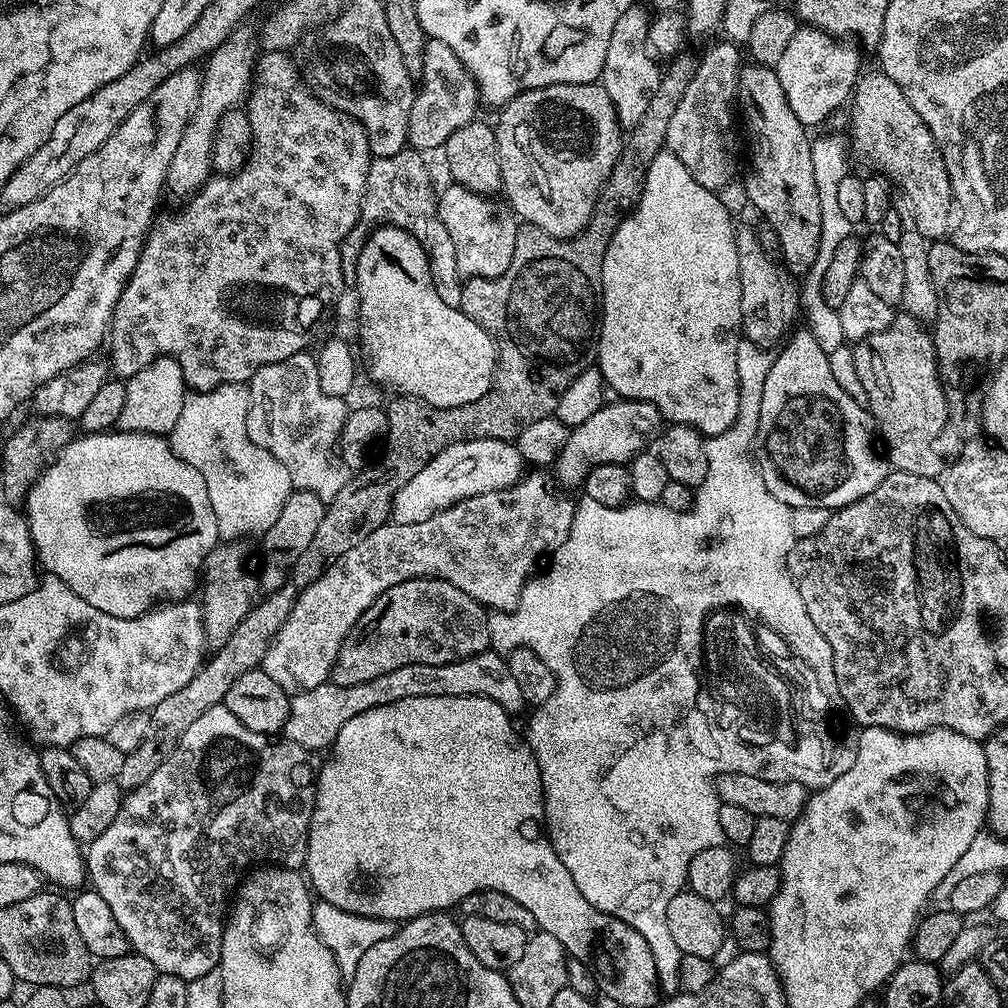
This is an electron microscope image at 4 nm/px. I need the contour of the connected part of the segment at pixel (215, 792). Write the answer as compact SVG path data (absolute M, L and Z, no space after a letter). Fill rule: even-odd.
M226 707L206 710L206 714L202 714L202 718L198 718L190 726L190 730L182 734L178 746L166 758L166 762L162 762L162 766L158 766L158 770L154 770L154 774L150 774L146 782L127 793L118 810L118 818L114 818L106 834L102 834L92 844L87 845L86 876L90 884L92 880L91 887L98 894L102 894L102 899L106 901L106 906L110 906L114 918L118 918L118 926L122 928L122 934L126 934L131 951L154 962L157 973L177 976L187 982L211 977L217 971L220 962L226 923L224 903L227 900L229 903L245 873L253 866L279 866L300 870L307 865L308 831L316 801L318 768L317 765L312 765L313 753L301 744L291 742L275 744L276 742L275 739L258 734L254 730L246 730L246 726L242 726L242 722L238 722L238 718L234 718L234 714L230 714L230 710Z

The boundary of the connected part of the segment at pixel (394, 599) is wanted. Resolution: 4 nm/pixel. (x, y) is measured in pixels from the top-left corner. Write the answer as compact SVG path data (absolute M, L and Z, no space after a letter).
M407 580L398 586L390 586L362 614L351 636L344 639L338 650L338 658L332 667L331 683L338 686L358 686L374 678L382 678L402 666L411 664L449 664L489 651L492 643L490 616L483 604L470 594L458 590L445 580Z

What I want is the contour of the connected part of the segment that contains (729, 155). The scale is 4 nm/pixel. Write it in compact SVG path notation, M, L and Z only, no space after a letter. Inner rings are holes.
M720 38L705 50L690 86L686 86L686 94L682 94L682 102L678 102L678 110L674 110L674 118L670 118L670 130L666 130L667 151L676 155L699 184L715 193L735 178L736 163L740 160L740 144L736 141L742 67L739 50L727 38Z

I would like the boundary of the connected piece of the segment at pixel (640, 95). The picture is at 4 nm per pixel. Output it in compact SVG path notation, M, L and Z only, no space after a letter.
M634 6L626 10L622 18L618 18L614 25L614 34L610 34L610 42L606 46L606 62L599 78L599 83L604 85L606 94L610 94L610 100L614 102L621 125L628 130L635 128L642 119L646 106L650 106L650 98L654 98L658 90L662 75L661 65L653 60L646 46L650 12L645 8Z

